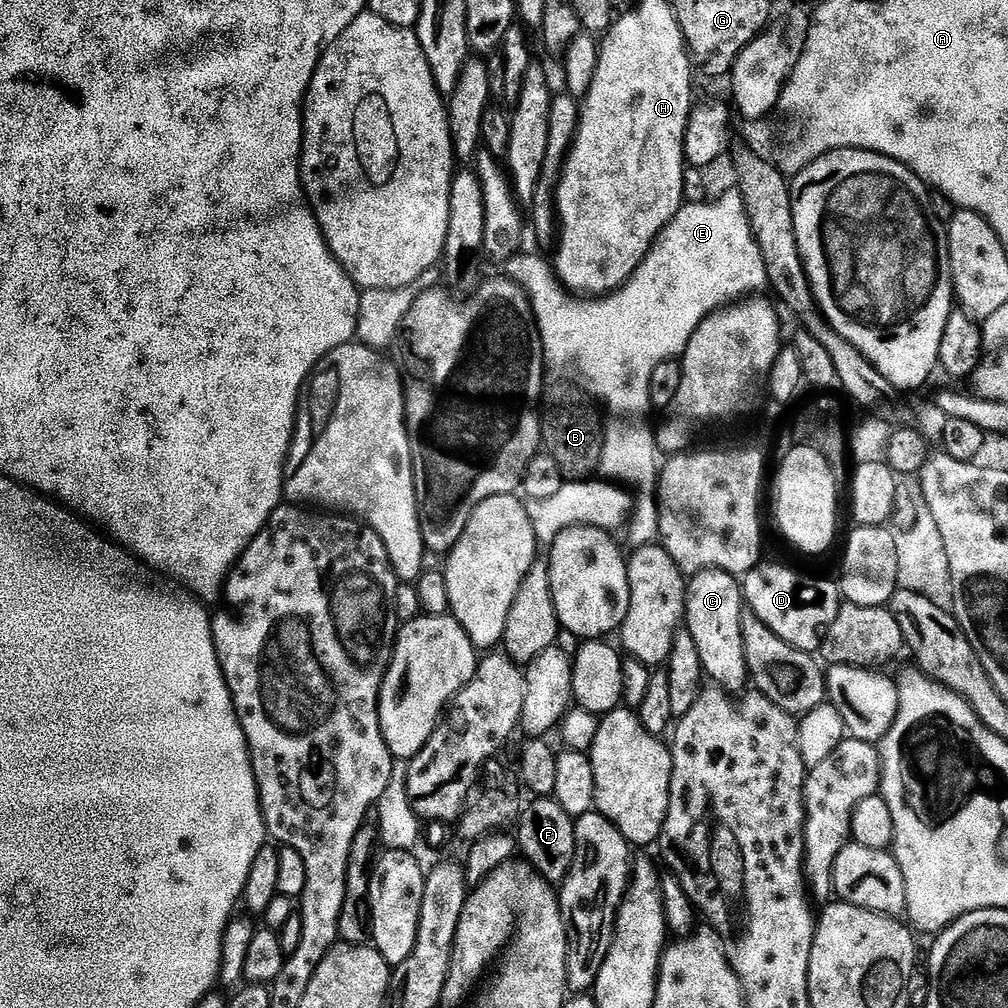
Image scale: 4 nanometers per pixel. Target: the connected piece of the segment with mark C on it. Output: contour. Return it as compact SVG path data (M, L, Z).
M707 568L695 573L687 581L683 615L688 616L686 629L696 647L695 659L700 668L704 667L705 674L716 683L713 685L728 694L743 693L750 680L742 638L742 618L745 611L741 581L730 573Z

